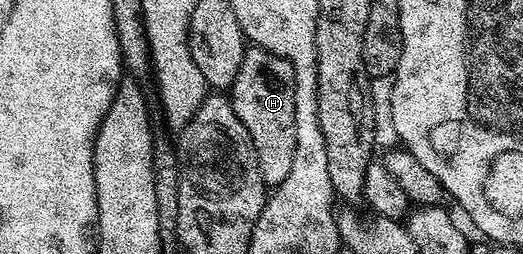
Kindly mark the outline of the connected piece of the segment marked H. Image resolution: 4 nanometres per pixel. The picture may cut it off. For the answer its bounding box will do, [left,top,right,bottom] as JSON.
[228,46,296,187]

